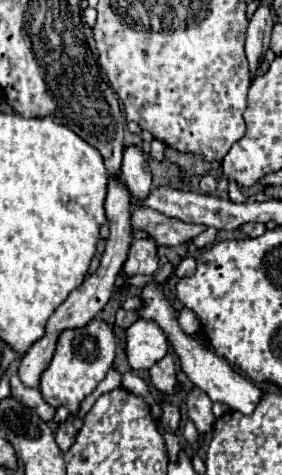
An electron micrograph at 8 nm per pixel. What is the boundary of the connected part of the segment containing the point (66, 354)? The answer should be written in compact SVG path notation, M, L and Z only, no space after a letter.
M93 320L83 328L61 332L53 360L41 374L39 390L43 394L43 400L53 408L67 406L71 412L77 412L81 400L95 390L95 386L105 378L107 370L111 368L115 360L115 348L117 340L113 328L103 320Z

